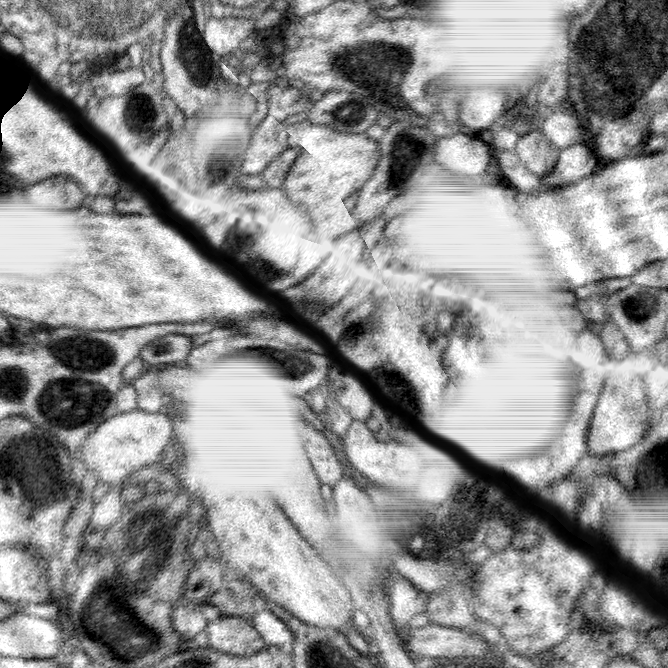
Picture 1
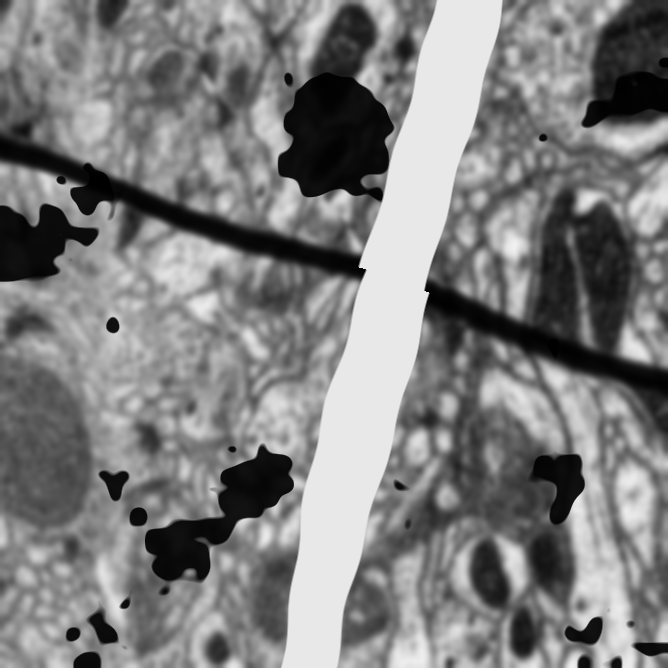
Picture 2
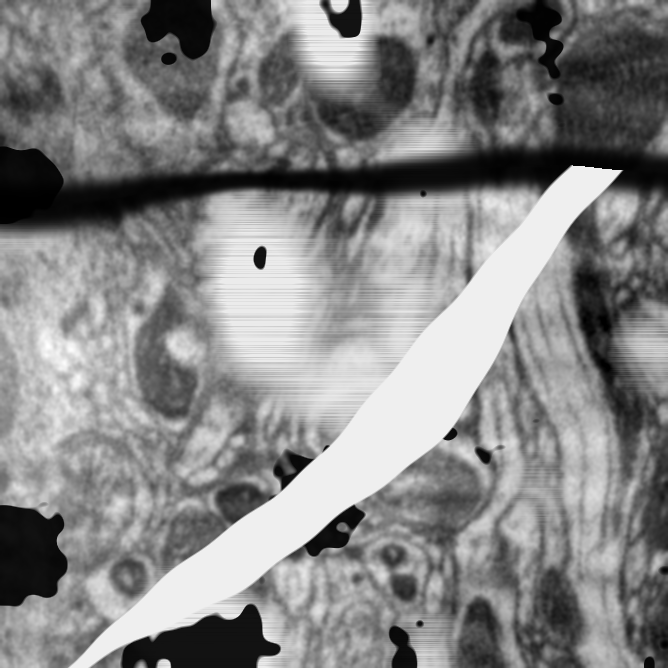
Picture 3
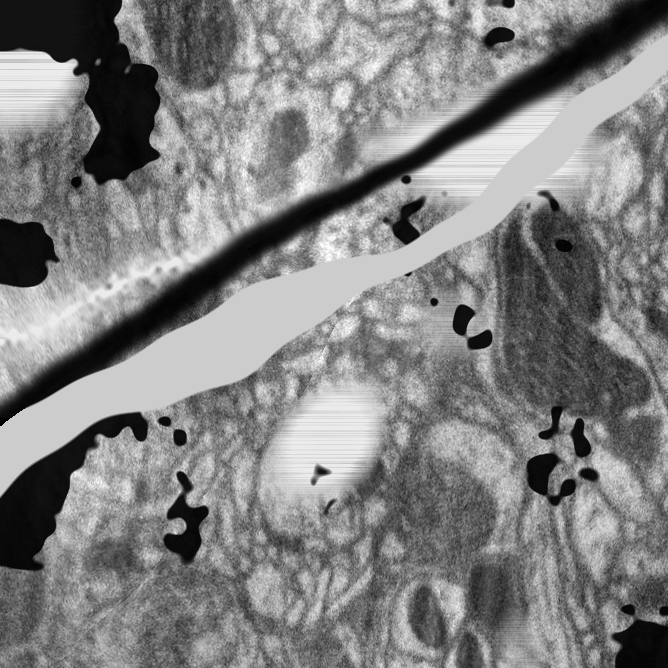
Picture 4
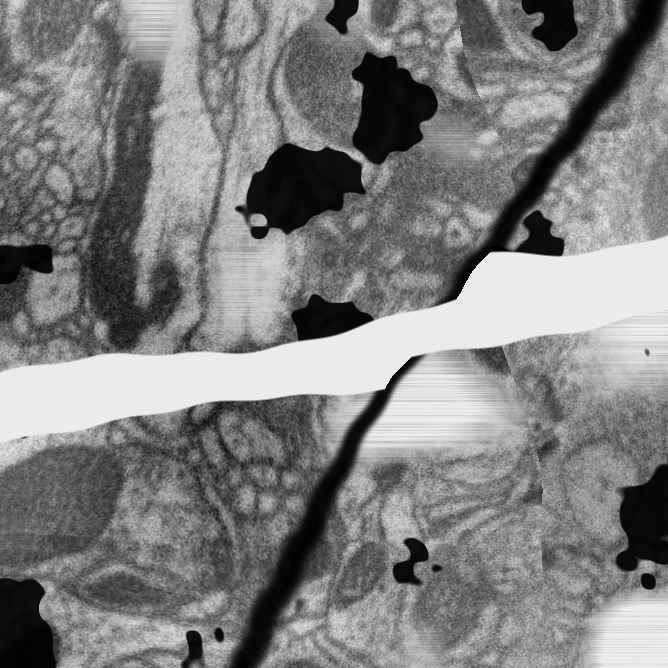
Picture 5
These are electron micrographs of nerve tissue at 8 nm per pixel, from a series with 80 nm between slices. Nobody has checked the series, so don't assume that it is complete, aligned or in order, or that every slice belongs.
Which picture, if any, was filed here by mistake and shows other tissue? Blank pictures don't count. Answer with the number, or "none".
1

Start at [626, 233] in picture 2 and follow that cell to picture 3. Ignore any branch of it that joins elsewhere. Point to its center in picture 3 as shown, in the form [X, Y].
[562, 313]

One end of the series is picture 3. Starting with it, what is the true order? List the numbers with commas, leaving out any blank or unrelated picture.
3, 5, 2, 4

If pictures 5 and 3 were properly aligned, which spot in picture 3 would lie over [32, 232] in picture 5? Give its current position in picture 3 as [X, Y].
[656, 253]

